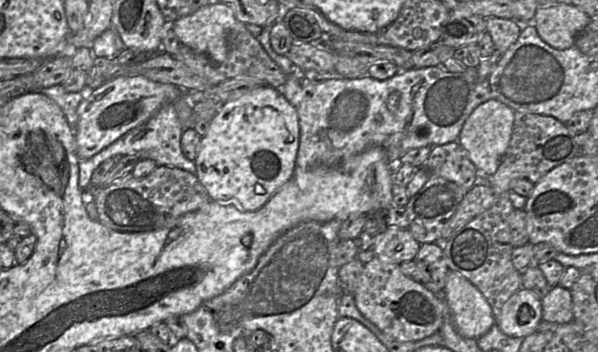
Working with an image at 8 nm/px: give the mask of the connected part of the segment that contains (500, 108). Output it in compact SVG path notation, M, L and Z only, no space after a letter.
M490 99L480 104L465 121L457 142L467 152L477 170L492 176L508 148L514 124L514 110L504 103Z

